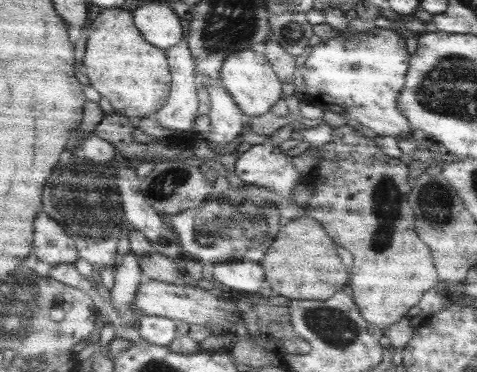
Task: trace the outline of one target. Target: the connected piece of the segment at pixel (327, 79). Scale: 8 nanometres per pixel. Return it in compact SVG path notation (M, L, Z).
M373 28L361 33L351 39L342 35L336 38L324 39L315 47L312 47L309 56L300 68L303 76L303 84L306 94L301 96L303 102L320 106L323 112L334 112L338 116L344 116L346 120L356 120L360 126L366 126L378 134L378 136L394 136L402 154L411 154L412 160L434 164L440 158L440 151L429 143L419 143L412 137L412 130L408 126L405 116L398 110L397 98L400 90L403 89L405 76L409 67L408 49L404 44L404 38L394 30L382 30Z

